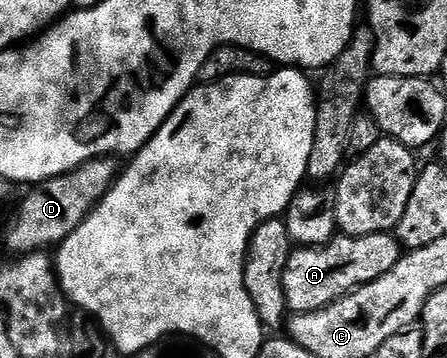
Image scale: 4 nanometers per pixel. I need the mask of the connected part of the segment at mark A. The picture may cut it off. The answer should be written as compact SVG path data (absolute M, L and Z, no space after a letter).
M388 232L366 236L334 235L331 242L321 248L294 247L283 270L283 294L285 307L290 313L314 312L328 304L334 304L349 292L362 288L375 278L383 278L387 270L395 266L403 255L401 243L396 235Z

